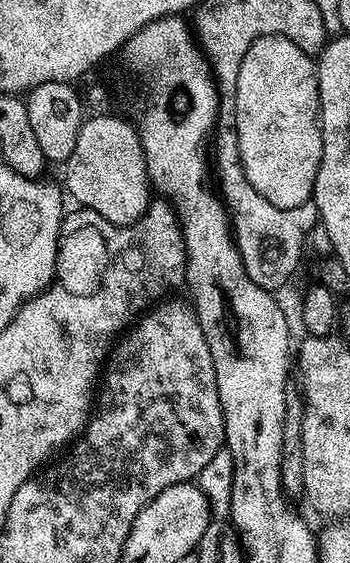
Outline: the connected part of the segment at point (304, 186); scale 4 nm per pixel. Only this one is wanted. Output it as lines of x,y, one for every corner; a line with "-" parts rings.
259,35
250,45
250,49
246,49
246,57
242,57
242,65
238,69
238,81
236,82
234,102
236,102
236,131
234,131
234,137
238,141
240,160
244,166
246,181
250,181
250,185
254,189
258,189
261,197
266,201
270,201
270,205
278,205
278,209
294,209
298,205
309,202
312,199
312,190
314,189
314,181
318,173
318,165
322,161
320,94
318,93
316,65
313,56
308,55
302,49
298,49
298,45
284,35

